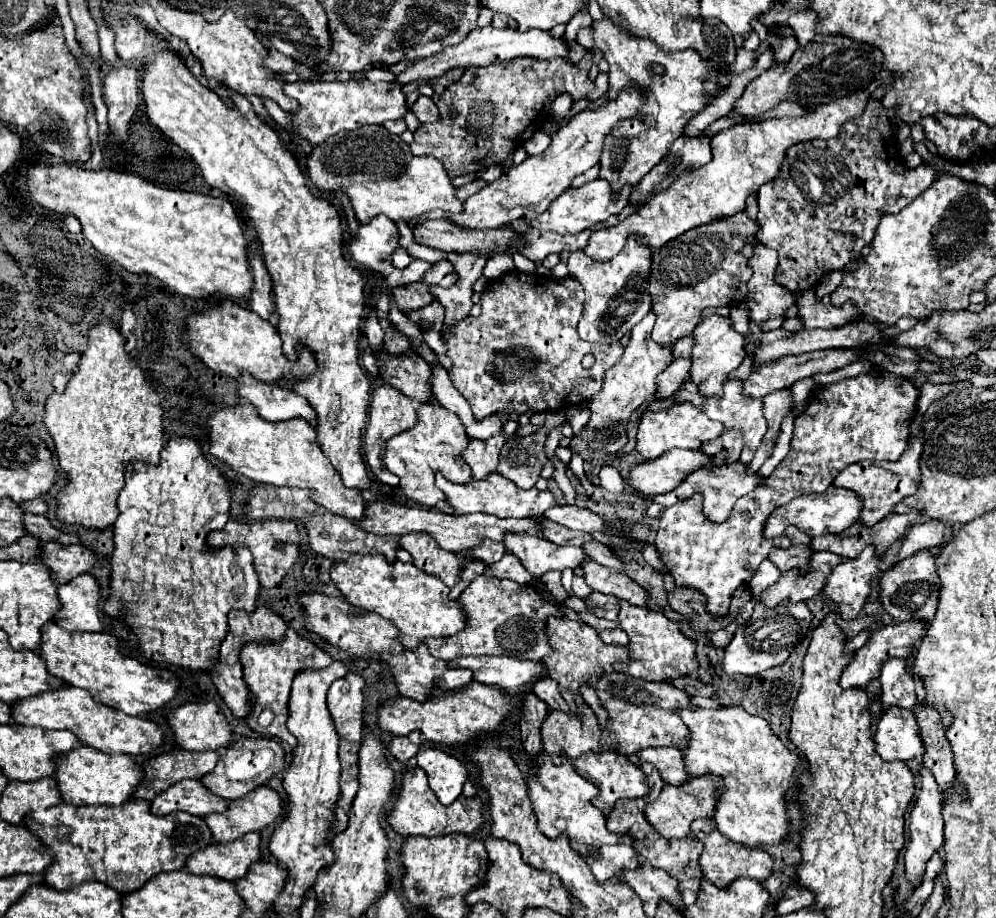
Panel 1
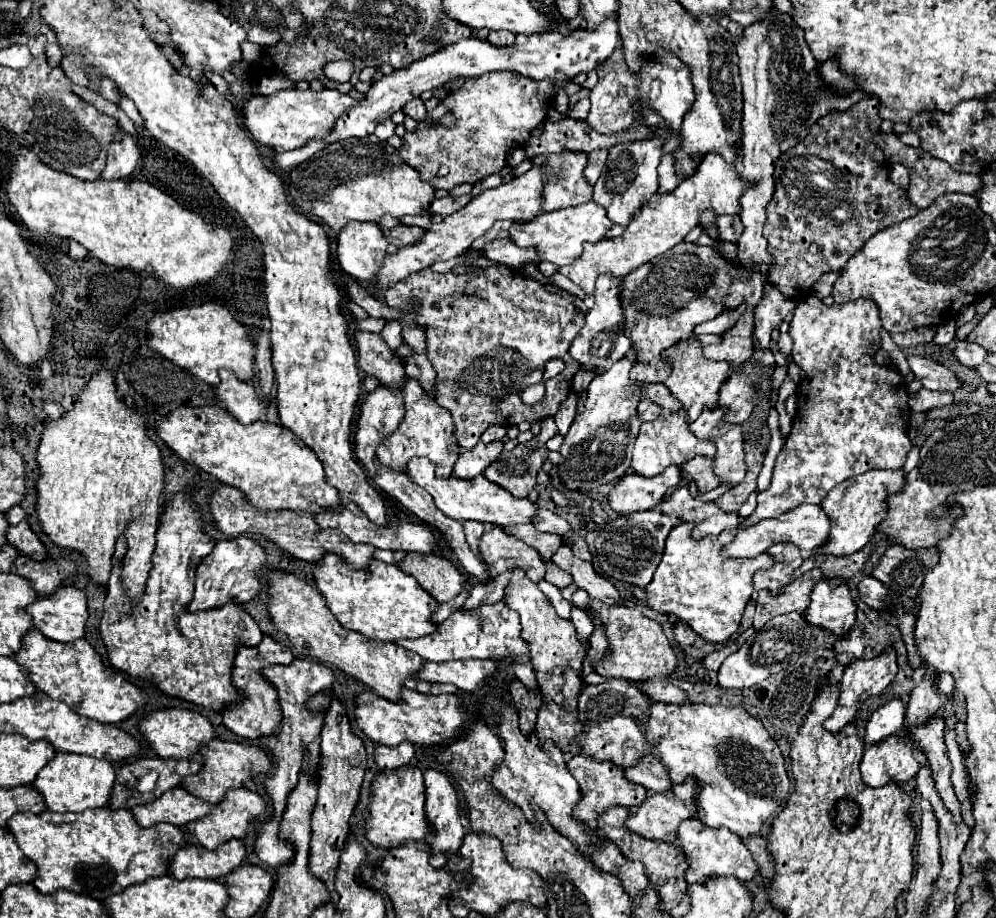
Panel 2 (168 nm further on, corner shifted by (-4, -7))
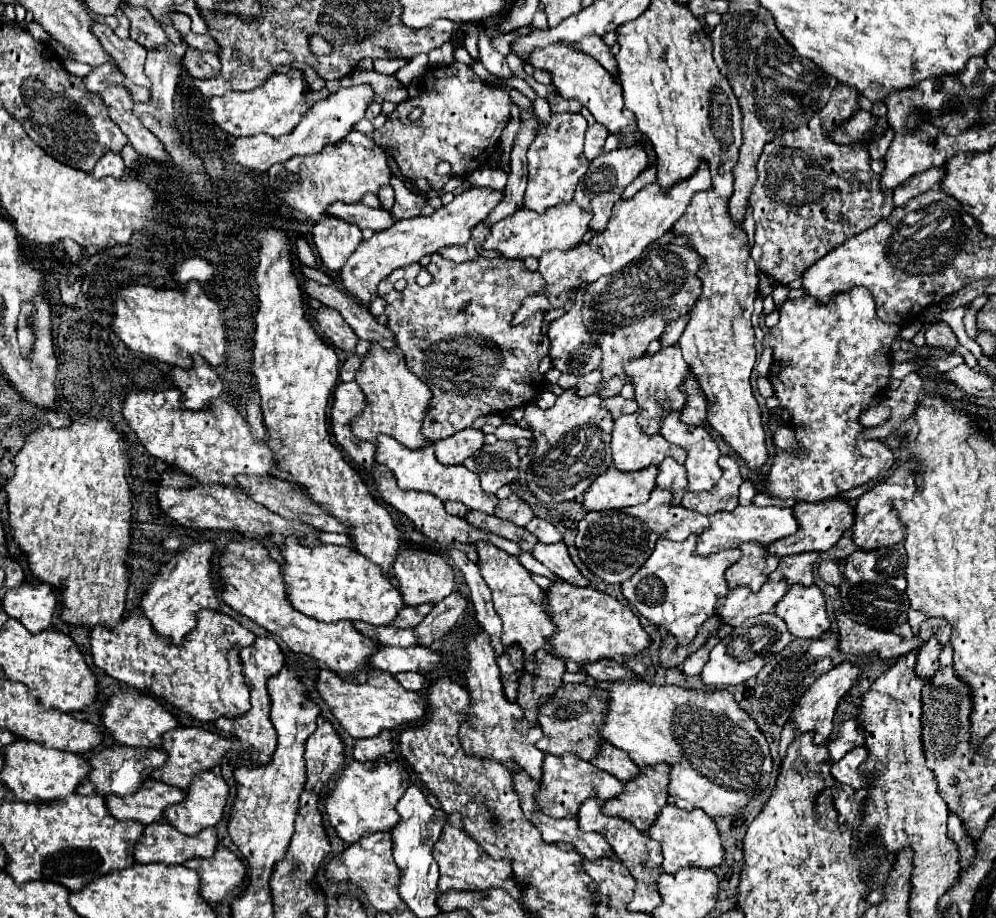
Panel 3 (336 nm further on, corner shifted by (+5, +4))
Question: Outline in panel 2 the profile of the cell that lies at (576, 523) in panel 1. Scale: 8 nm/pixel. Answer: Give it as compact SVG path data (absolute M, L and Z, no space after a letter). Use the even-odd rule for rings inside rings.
M539 508L539 514L535 514L535 522L531 522L531 524L539 532L551 532L551 534L559 534L559 536L569 532L567 520L563 520L561 516L557 516L555 512L551 512L547 508Z

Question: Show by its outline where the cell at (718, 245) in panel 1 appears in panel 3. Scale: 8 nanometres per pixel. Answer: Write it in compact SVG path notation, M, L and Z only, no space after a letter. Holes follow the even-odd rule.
M650 245L642 255L630 261L622 271L600 277L592 283L584 297L582 315L586 319L586 327L594 331L598 345L602 347L602 363L600 371L604 377L604 391L600 397L618 395L626 383L626 373L622 371L622 363L644 355L648 343L660 337L670 321L688 315L698 297L702 295L702 283L698 279L698 271L704 259L688 245Z

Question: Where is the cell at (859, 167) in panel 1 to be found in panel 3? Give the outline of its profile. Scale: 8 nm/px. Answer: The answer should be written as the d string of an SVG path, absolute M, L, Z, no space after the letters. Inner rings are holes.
M840 83L830 101L820 109L806 127L788 131L782 137L766 143L758 161L758 183L752 191L752 217L756 221L756 243L750 251L758 269L772 275L780 285L788 285L802 275L810 265L822 259L828 251L842 245L846 239L874 227L894 209L892 191L882 191L880 175L870 169L870 153L864 145L838 145L832 141L832 131L844 125L860 111L858 89Z

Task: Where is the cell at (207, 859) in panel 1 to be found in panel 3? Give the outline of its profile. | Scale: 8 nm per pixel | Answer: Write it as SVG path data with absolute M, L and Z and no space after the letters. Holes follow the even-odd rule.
M152 823L146 825L144 835L134 849L134 859L138 863L184 863L194 857L212 857L220 841L216 829L202 829L198 835L188 837L176 831L172 825Z

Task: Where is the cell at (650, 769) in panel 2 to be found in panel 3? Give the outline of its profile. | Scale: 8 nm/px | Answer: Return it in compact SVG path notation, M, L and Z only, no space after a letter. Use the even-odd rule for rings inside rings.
M610 743L602 745L600 755L594 757L592 763L594 763L598 769L608 771L610 775L618 777L620 781L634 779L634 777L640 773L640 767L626 755L626 751L618 749L618 747L612 747Z

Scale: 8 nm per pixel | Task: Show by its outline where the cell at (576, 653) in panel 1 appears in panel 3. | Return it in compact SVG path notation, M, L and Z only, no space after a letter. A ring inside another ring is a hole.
M478 541L478 565L482 571L484 581L488 583L492 591L494 609L502 619L502 643L506 647L518 645L524 651L526 669L536 669L536 651L544 647L544 643L554 635L556 627L548 613L548 605L544 599L544 591L532 581L530 573L520 565L520 561L514 555L508 555L506 551L494 547L488 541Z

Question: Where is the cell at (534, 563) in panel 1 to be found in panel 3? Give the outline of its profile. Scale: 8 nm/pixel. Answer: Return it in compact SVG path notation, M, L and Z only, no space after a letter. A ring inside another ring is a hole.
M378 463L370 469L370 473L372 473L374 479L376 479L376 485L378 485L378 491L380 491L382 501L386 501L388 505L392 505L392 507L398 509L400 513L404 513L408 519L412 519L414 525L416 525L424 535L428 535L430 539L434 539L434 541L440 543L442 547L450 547L450 543L452 543L456 549L464 551L470 561L478 563L478 551L476 551L476 545L468 541L468 533L474 531L474 529L482 531L480 527L470 525L470 523L468 523L466 519L462 519L462 517L452 517L452 515L448 515L446 509L444 509L444 503L442 503L438 497L434 497L434 495L400 489L398 483L396 483L396 479L394 479L394 475L390 475L390 469L386 469L386 467L378 465Z

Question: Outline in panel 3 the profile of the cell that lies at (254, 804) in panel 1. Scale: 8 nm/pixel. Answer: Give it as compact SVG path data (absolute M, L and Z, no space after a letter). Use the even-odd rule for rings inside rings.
M202 771L192 779L186 799L164 811L168 823L184 835L198 835L206 827L216 827L224 817L230 787L224 777Z

